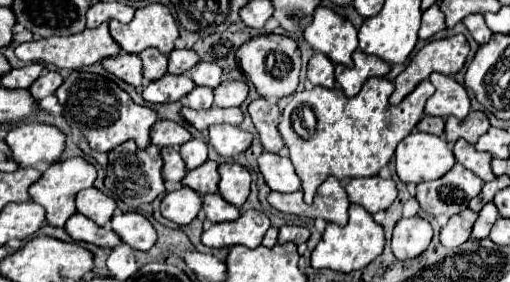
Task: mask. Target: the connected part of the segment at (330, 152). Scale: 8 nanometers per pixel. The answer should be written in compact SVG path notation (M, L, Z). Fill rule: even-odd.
M368 78L360 90L358 96L348 98L338 86L336 88L320 88L314 86L312 90L296 92L288 106L284 108L282 122L278 124L278 130L290 150L290 160L294 164L296 174L300 176L302 182L302 192L304 192L304 202L312 204L312 198L316 194L316 188L328 178L336 176L338 180L342 178L362 178L362 176L376 176L382 166L390 162L394 156L396 146L400 144L402 138L406 138L412 128L420 122L424 114L424 104L426 100L434 94L434 86L424 80L420 82L412 94L408 94L400 106L390 106L388 98L392 94L392 84L386 78Z

